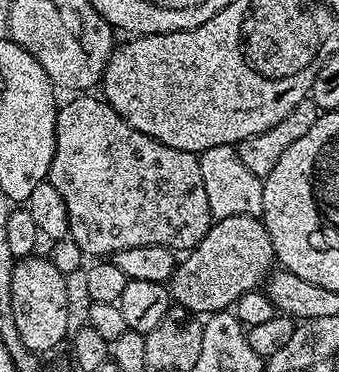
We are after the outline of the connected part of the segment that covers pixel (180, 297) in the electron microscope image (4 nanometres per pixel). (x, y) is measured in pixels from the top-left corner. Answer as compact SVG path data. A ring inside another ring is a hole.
M227 216L219 218L210 226L207 236L199 240L194 250L188 251L185 258L173 267L173 274L168 280L169 297L177 302L182 311L194 316L208 316L228 311L243 295L256 291L268 279L275 266L273 249L271 248L271 236L267 236L267 228L260 217L251 216Z

